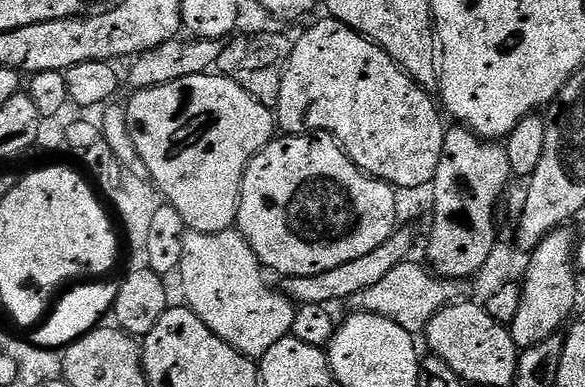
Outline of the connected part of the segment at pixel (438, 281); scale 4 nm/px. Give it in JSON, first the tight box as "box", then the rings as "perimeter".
{"box":[351,263,469,334],"perimeter":[[[412,263],[394,266],[394,270],[390,270],[390,274],[382,278],[382,282],[377,282],[375,286],[370,286],[370,290],[362,290],[362,294],[353,296],[351,307],[357,312],[373,312],[382,318],[390,318],[390,322],[402,326],[402,330],[420,334],[443,308],[469,299],[469,285],[465,281],[445,280],[429,271],[423,263]]]}

